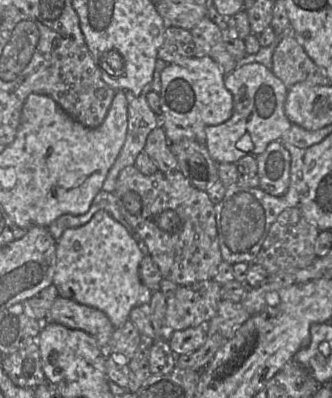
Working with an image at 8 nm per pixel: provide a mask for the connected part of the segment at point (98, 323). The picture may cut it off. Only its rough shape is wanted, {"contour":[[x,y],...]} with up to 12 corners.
{"contour":[[61,296],[45,321],[83,330],[106,351],[115,329],[101,310]]}

